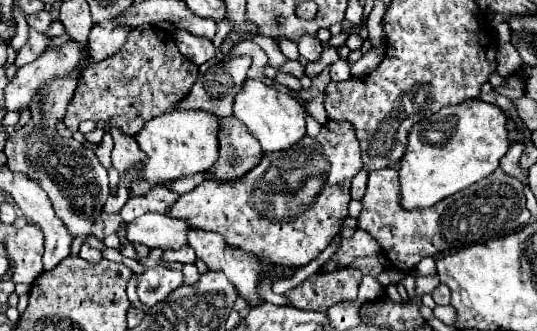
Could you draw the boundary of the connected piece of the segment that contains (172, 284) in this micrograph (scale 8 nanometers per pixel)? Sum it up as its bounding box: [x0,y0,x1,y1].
[138,268,182,306]

